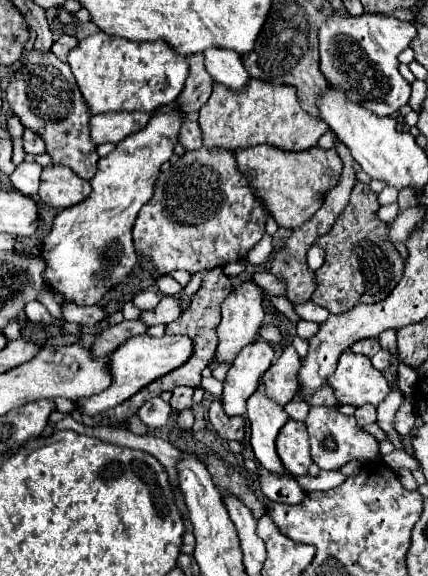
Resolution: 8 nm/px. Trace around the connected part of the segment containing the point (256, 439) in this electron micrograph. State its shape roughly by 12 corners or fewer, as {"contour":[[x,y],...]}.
{"contour":[[263,382],[247,400],[251,446],[263,468],[285,474],[275,438],[289,420]]}

